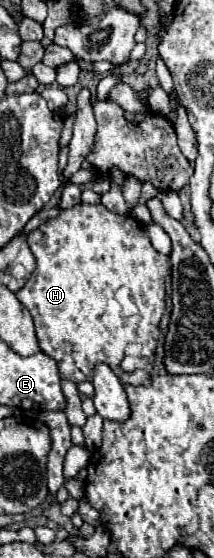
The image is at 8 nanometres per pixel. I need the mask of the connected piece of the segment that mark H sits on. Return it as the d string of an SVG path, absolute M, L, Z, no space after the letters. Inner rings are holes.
M81 202L81 204L77 204L77 206L69 208L69 210L63 210L57 218L51 218L51 220L47 220L45 224L41 224L37 230L33 230L33 232L29 234L29 240L27 240L27 242L29 242L29 246L31 246L33 254L35 254L37 268L35 268L35 272L31 274L31 280L25 284L25 288L17 292L17 298L19 298L19 302L21 302L23 306L27 306L27 310L33 314L33 322L35 322L39 346L41 346L41 350L43 350L47 356L51 356L51 358L57 362L61 378L67 378L67 380L71 380L71 382L75 382L75 384L85 382L85 380L93 380L95 366L103 362L103 364L109 364L109 366L111 366L111 370L119 376L119 380L121 380L123 384L143 384L143 386L147 386L147 384L151 382L149 372L153 370L153 358L155 358L155 348L157 348L157 338L159 338L159 322L161 322L161 316L163 316L163 312L165 312L165 279L167 274L171 272L171 262L169 262L169 256L159 254L159 252L151 246L151 240L149 240L149 236L147 236L147 232L145 232L145 226L143 226L139 220L135 220L131 214L123 214L123 216L121 216L121 214L109 212L103 204L83 204L83 202ZM131 342L141 342L141 344L143 344L143 356L149 358L147 374L145 374L145 370L133 372L133 374L121 372L119 362L123 360L123 352L125 352L127 344L131 344Z

